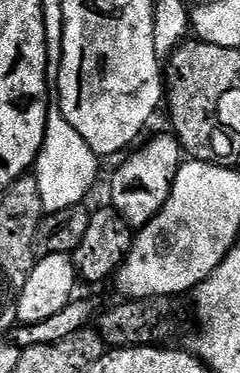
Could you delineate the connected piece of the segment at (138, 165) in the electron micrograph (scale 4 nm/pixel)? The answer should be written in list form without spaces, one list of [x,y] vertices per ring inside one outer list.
[[[172,133],[158,135],[155,139],[148,140],[139,151],[133,151],[134,150],[131,150],[129,154],[121,160],[123,163],[119,165],[118,172],[110,179],[111,200],[109,199],[109,202],[112,204],[114,210],[120,213],[120,217],[124,217],[126,224],[135,229],[141,229],[150,224],[151,221],[158,216],[160,209],[164,209],[164,205],[172,193],[172,185],[174,184],[174,178],[176,177],[178,168],[181,167],[184,162],[184,152],[178,143],[178,138]]]

